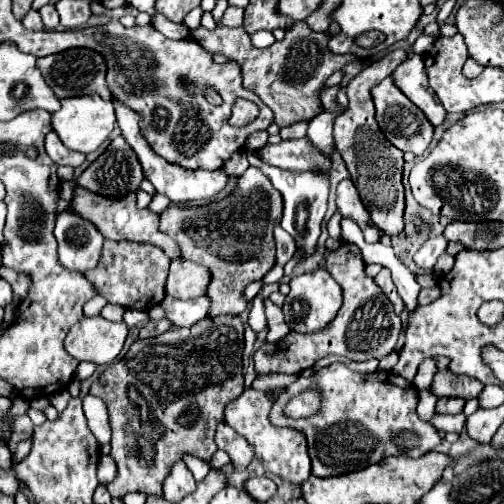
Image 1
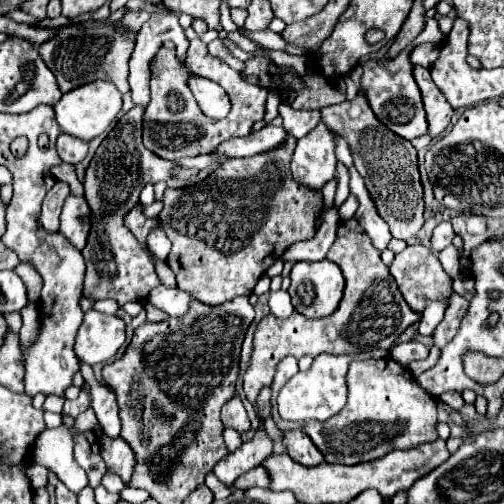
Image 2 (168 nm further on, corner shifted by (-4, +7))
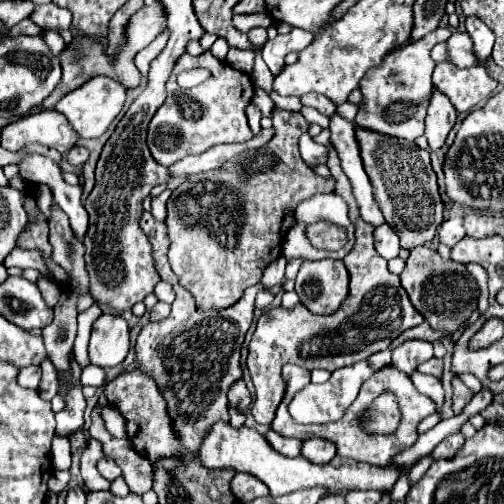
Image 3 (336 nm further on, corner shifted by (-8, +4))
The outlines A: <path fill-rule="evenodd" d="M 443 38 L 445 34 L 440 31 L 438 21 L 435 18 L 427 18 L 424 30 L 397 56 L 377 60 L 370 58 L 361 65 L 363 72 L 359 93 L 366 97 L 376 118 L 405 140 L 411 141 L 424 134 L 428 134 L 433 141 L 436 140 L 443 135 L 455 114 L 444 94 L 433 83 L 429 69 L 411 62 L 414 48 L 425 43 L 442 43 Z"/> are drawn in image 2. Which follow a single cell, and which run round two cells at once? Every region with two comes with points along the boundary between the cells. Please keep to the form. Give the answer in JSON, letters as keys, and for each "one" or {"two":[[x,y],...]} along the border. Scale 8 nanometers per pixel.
{"A":{"two":[[415,65],[412,68],[412,75],[420,91],[427,133]]}}

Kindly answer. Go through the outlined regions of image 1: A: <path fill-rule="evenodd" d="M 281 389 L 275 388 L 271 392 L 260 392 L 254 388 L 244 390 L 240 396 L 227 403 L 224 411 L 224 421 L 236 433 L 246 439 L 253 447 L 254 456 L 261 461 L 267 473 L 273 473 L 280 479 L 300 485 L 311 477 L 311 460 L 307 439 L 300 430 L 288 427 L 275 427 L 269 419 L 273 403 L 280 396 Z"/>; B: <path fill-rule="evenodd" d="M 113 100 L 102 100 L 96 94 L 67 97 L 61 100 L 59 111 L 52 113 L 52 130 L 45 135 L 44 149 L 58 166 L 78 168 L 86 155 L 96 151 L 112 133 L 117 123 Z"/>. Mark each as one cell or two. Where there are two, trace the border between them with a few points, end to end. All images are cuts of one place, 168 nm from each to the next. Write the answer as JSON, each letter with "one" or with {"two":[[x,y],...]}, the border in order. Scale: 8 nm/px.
{"A":"one","B":{"two":[[52,130],[68,148],[86,154]]}}

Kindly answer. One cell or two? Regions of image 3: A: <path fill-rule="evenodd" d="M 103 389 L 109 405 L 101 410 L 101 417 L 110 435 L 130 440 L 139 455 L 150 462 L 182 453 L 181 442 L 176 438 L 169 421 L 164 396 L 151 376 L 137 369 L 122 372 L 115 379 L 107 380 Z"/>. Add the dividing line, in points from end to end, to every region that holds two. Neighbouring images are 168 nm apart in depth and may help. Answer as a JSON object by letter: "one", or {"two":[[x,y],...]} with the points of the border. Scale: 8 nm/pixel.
{"A":{"two":[[108,405],[114,406],[123,416],[127,438]]}}

